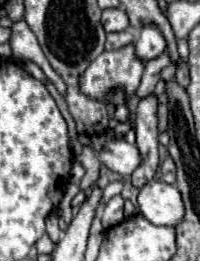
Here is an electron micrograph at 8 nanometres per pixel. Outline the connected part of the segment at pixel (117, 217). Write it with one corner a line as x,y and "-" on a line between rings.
115,196
105,204
103,218
101,218
103,220
103,228
111,228
111,226
123,222
123,202
125,200
121,196

